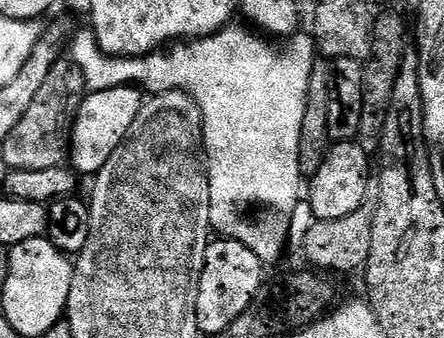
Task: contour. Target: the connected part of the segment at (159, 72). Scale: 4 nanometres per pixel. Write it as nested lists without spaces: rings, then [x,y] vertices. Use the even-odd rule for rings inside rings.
[[[229,24],[223,30],[217,32],[217,34],[207,34],[204,38],[195,40],[184,40],[179,44],[172,44],[167,48],[154,50],[151,54],[143,54],[137,58],[116,58],[112,54],[107,54],[105,50],[100,49],[100,45],[96,43],[96,33],[91,28],[84,28],[84,30],[77,29],[72,35],[70,60],[74,64],[78,64],[78,68],[82,68],[85,87],[91,92],[106,92],[110,88],[135,86],[144,92],[183,90],[192,95],[192,99],[196,101],[198,108],[202,112],[202,120],[204,121],[204,153],[208,163],[208,179],[210,180],[210,220],[212,221],[212,230],[215,233],[220,233],[217,235],[223,236],[225,239],[246,244],[246,248],[250,248],[250,252],[254,252],[254,256],[258,256],[261,262],[271,264],[271,262],[279,260],[280,253],[284,250],[284,241],[288,238],[288,218],[284,214],[290,213],[299,202],[302,202],[302,186],[300,190],[302,177],[299,170],[299,140],[301,139],[302,118],[306,111],[307,84],[310,82],[311,68],[316,64],[318,59],[318,51],[311,33],[308,32],[304,32],[304,34],[303,32],[297,32],[291,35],[287,39],[288,47],[279,54],[270,43],[263,42],[263,40],[268,40],[261,37],[259,33],[253,32],[251,29],[248,30],[239,30],[236,24]],[[247,206],[265,206],[266,209],[277,210],[280,214],[264,214],[261,218],[247,218],[243,214],[243,210]]]

